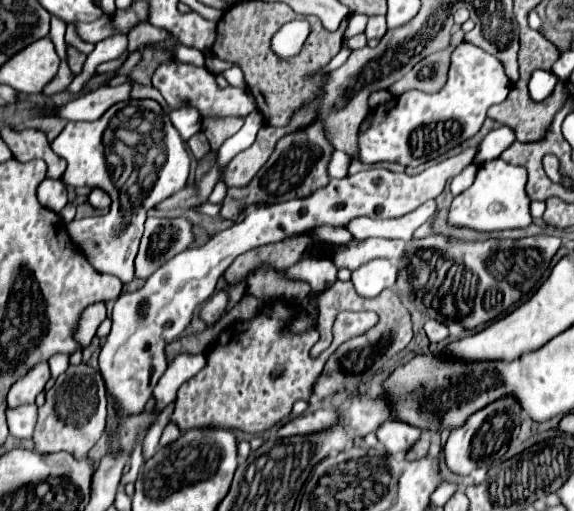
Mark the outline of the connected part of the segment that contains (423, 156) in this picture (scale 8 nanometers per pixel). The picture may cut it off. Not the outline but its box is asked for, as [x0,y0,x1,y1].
[359,42,511,166]

